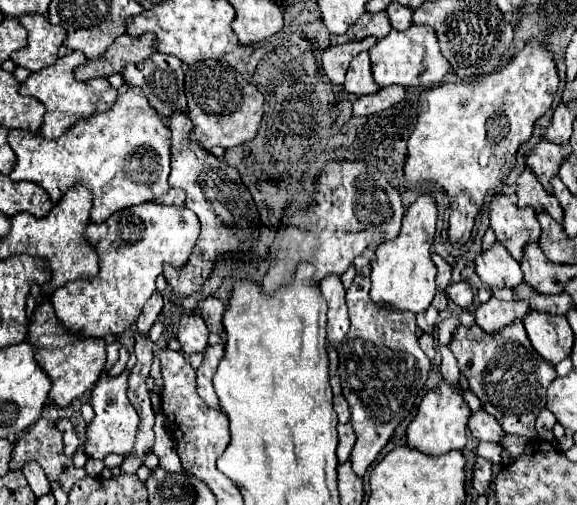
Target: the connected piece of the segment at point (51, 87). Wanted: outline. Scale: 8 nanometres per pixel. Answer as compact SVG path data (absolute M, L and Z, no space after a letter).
M71 52L63 58L59 58L53 66L47 66L47 68L31 74L19 88L19 92L23 96L37 98L45 106L45 116L43 116L39 134L43 134L43 138L47 138L47 140L61 136L63 130L71 128L71 124L75 124L77 120L89 118L91 114L97 114L97 112L105 112L105 108L111 108L119 96L117 88L113 88L105 78L75 82L73 68L83 64L83 60L87 60L87 58L81 52Z

